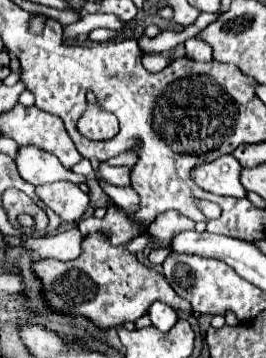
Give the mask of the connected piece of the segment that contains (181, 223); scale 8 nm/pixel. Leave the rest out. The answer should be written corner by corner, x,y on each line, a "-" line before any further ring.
169,210
167,214
161,214
157,216
151,226
149,226
149,234
153,234
157,240
171,240
173,236
177,236
179,232
185,232
185,230
193,230
195,228
195,222
181,216
179,212
175,210

